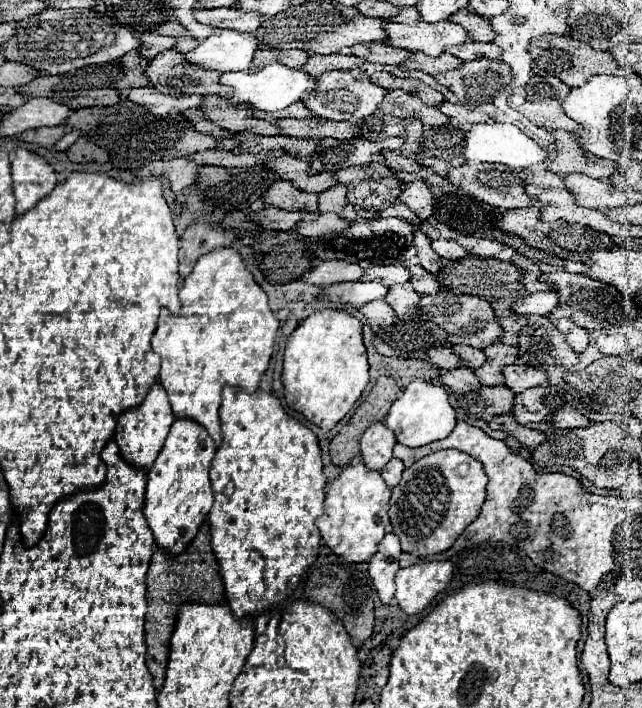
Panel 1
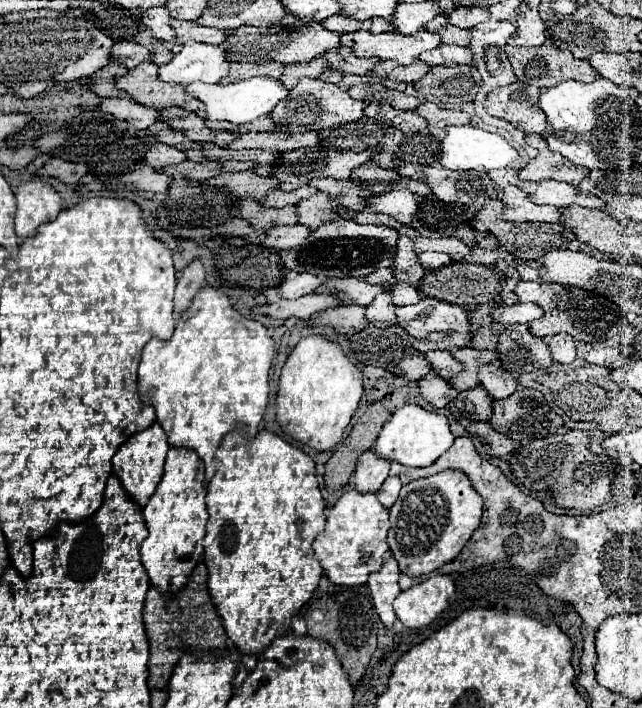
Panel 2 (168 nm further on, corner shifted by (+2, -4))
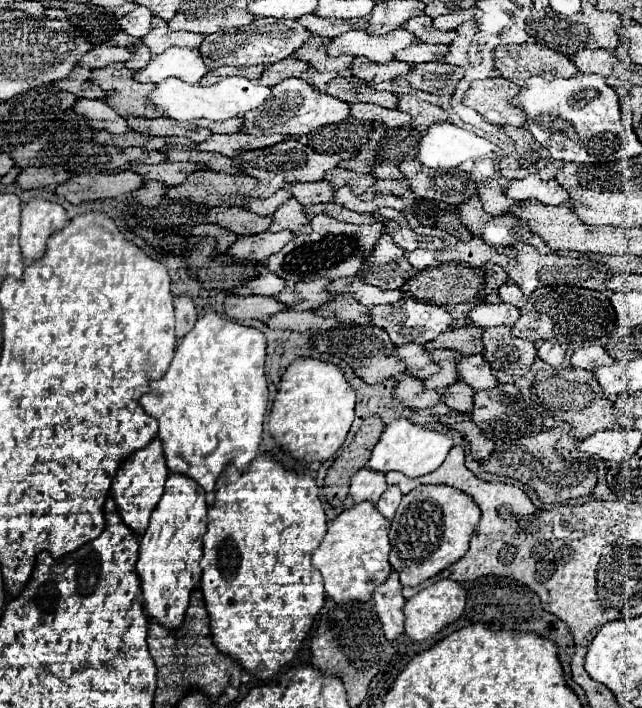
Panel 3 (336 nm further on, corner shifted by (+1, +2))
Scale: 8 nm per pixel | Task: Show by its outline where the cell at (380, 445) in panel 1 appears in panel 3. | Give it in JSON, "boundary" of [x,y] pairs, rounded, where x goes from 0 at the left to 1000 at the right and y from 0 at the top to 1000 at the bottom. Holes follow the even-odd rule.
{"boundary":[[[562,661],[550,669],[547,675],[547,686],[544,686],[544,701],[550,703],[553,712],[559,709],[581,709],[587,712],[590,701],[603,692],[600,684],[600,669],[593,667],[581,667],[572,661]]]}

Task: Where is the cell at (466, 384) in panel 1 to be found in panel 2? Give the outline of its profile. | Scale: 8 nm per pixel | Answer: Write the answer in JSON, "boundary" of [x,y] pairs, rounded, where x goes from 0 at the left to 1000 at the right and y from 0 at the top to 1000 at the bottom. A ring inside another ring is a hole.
{"boundary":[[[664,528],[660,534],[654,534],[651,548],[654,548],[654,556],[676,576],[692,576],[701,565],[707,565],[717,556],[698,537],[682,534],[682,528]]]}

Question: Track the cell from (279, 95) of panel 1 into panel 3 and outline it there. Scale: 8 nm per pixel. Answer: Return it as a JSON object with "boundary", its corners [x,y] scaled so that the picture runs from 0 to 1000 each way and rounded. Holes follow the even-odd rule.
{"boundary":[[[375,107],[350,110],[332,121],[291,119],[276,110],[260,110],[251,119],[245,119],[241,127],[229,136],[229,150],[248,155],[251,164],[276,169],[276,172],[291,172],[291,169],[307,169],[307,167],[354,169],[363,164],[379,164],[388,155],[397,155],[419,138],[419,133],[422,133],[422,124],[407,121],[397,113],[385,113]]]}

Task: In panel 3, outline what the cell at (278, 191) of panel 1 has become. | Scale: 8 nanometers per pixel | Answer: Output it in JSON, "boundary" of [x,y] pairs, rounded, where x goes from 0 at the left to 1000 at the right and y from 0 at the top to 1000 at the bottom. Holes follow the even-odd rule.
{"boundary":[[[341,291],[322,302],[319,314],[338,316],[369,333],[394,333],[403,328],[416,328],[416,322],[422,316],[422,305],[407,308],[379,294],[344,294]]]}

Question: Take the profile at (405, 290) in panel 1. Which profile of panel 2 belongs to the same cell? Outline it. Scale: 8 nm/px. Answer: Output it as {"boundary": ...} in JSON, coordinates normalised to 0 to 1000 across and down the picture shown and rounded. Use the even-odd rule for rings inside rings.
{"boundary":[[[595,412],[589,421],[583,421],[583,427],[570,435],[570,449],[576,449],[583,460],[617,458],[617,432],[611,429],[604,412]]]}

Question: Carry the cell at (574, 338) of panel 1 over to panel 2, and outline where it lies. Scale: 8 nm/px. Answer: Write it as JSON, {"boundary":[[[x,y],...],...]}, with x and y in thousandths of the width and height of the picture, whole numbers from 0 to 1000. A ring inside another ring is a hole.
{"boundary":[[[866,472],[857,477],[860,506],[869,514],[888,514],[897,508],[897,486],[888,472]]]}

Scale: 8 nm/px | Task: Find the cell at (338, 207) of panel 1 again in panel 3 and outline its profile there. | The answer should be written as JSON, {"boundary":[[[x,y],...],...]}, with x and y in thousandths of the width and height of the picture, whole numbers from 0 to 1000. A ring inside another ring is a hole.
{"boundary":[[[460,280],[441,285],[431,294],[431,299],[425,299],[419,328],[435,328],[435,325],[450,325],[456,331],[481,328],[481,308],[475,305],[472,291]]]}

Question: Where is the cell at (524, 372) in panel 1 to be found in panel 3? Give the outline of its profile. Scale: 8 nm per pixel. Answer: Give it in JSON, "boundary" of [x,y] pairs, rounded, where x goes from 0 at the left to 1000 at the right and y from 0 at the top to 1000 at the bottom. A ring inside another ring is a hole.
{"boundary":[[[749,500],[721,503],[712,511],[712,534],[734,545],[740,554],[774,545],[774,534],[765,528],[765,517],[755,511]]]}

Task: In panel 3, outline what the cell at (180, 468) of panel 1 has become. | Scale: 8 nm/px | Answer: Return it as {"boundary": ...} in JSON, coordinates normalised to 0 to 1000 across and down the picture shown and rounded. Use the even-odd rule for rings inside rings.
{"boundary":[[[263,672],[251,709],[235,726],[229,751],[217,763],[213,811],[220,819],[220,853],[229,876],[241,876],[260,890],[276,890],[285,881],[298,836],[313,822],[316,754],[322,749],[319,695],[291,672]]]}

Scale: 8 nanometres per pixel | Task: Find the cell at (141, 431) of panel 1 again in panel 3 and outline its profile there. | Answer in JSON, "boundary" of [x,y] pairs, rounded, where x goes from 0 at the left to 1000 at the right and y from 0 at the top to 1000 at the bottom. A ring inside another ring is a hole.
{"boundary":[[[241,619],[232,630],[226,630],[223,636],[213,636],[201,650],[195,650],[188,655],[188,661],[176,678],[176,686],[173,686],[173,701],[182,712],[185,729],[217,757],[229,749],[232,729],[241,720],[241,712],[248,709],[248,701],[254,698],[254,689],[257,689],[257,678],[263,672],[254,650],[257,647],[254,647],[254,636],[251,636],[251,624]]]}

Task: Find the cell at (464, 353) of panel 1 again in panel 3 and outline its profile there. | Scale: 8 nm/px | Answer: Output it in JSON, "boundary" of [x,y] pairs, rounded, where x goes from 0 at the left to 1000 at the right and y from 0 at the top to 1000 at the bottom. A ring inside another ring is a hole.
{"boundary":[[[628,486],[618,492],[615,503],[631,514],[631,520],[634,520],[631,525],[653,534],[653,537],[662,537],[674,525],[684,523],[684,517],[671,511],[668,497],[653,486]]]}

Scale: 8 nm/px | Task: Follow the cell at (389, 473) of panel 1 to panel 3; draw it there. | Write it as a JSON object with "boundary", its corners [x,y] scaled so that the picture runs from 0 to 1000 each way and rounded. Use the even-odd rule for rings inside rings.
{"boundary":[[[606,686],[606,689],[597,695],[597,701],[590,703],[587,720],[590,720],[603,734],[609,734],[609,732],[615,729],[615,720],[621,718],[621,706],[625,706],[621,689],[618,689],[618,686]]]}

